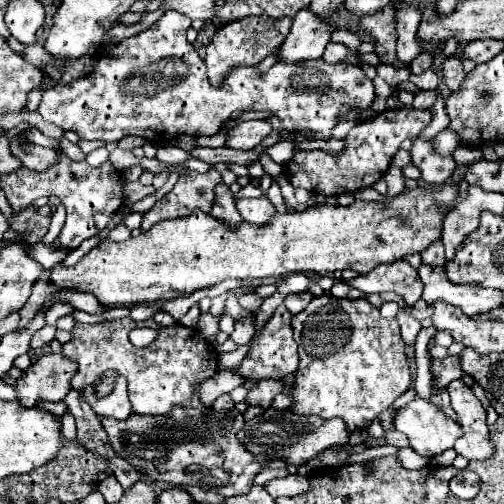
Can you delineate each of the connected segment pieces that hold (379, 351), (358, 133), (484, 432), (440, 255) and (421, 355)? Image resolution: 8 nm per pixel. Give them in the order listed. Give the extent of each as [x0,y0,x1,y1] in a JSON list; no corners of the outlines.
[[291,298,411,432],[285,108,431,196],[447,380,493,460],[421,242,445,266],[415,328,435,400]]

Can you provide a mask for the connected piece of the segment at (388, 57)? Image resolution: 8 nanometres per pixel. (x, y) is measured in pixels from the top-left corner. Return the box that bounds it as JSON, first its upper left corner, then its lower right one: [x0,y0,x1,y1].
[361,4,403,66]

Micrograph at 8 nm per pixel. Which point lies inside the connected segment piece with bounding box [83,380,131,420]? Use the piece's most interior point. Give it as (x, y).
(117, 405)

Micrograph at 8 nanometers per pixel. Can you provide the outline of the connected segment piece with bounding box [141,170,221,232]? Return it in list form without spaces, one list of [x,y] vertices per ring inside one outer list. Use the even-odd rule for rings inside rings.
[[[209,170],[205,174],[189,172],[187,176],[181,176],[173,190],[165,194],[161,200],[157,200],[149,212],[145,212],[141,230],[147,232],[153,224],[161,220],[189,216],[193,210],[211,212],[215,196],[213,188],[217,182],[221,182],[221,174],[217,170]]]

